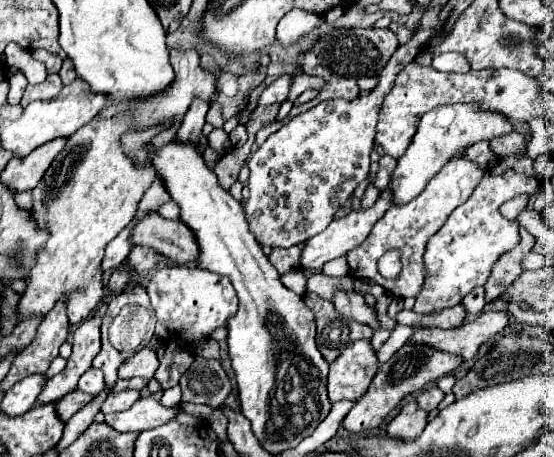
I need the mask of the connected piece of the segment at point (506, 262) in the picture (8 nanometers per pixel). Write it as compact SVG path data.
M520 229L520 235L522 235L522 243L516 249L504 253L492 267L492 275L486 283L486 299L488 301L494 301L496 297L500 297L502 291L506 291L508 285L512 285L512 281L516 281L522 273L522 259L534 247L536 239L524 229Z

